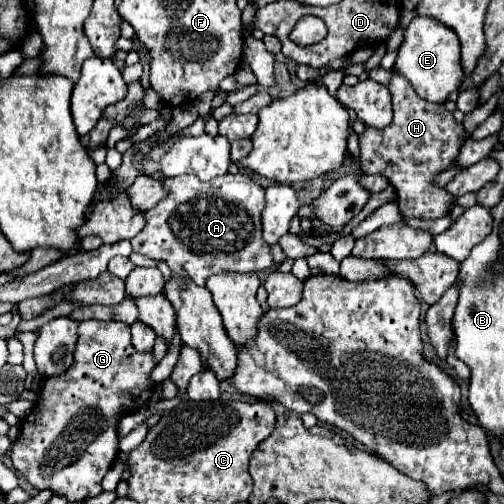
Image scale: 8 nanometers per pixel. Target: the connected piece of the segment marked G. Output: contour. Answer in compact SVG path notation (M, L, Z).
M82 321L78 327L78 343L76 343L76 351L74 351L74 363L62 373L56 375L54 379L44 379L42 389L40 389L40 399L34 405L34 411L22 421L22 429L20 429L20 437L16 439L16 443L12 445L12 463L16 467L16 471L20 475L24 475L34 487L38 489L52 489L56 495L66 495L68 501L84 501L90 497L96 497L98 493L102 493L102 477L106 475L106 471L112 467L112 463L118 457L118 433L116 427L120 423L120 419L128 413L136 413L138 409L146 407L146 403L150 403L152 393L154 393L154 381L150 377L152 369L158 365L158 361L154 359L154 351L134 351L132 341L130 341L130 325L122 323L122 321Z

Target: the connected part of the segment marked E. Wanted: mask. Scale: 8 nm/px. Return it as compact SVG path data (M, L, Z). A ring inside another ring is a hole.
M416 17L406 29L404 29L404 43L398 49L394 69L406 77L414 91L432 103L444 103L452 91L456 91L462 85L464 71L460 65L460 43L458 35L450 31L450 27L438 23L430 17Z

